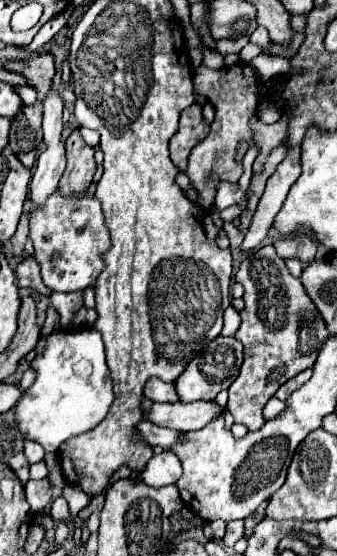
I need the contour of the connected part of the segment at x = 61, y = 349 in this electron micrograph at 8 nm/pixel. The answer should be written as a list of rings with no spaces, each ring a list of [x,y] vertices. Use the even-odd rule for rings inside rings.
[[[94,326],[50,334],[42,358],[36,356],[32,366],[38,376],[16,404],[16,422],[22,436],[42,444],[46,452],[56,452],[68,438],[92,430],[110,412],[114,392],[104,342]]]

